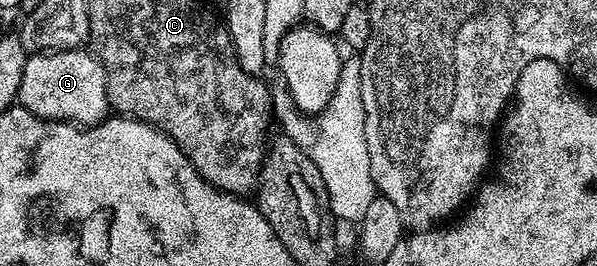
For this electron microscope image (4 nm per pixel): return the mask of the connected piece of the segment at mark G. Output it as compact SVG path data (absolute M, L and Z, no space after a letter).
M88 49L74 51L42 51L29 54L26 69L22 69L22 83L16 94L19 106L39 119L74 123L90 127L109 118L106 73L95 55Z

